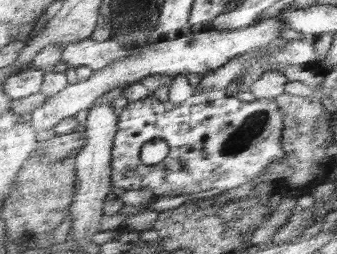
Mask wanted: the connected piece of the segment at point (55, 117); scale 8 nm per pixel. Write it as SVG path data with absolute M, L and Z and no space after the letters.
M271 17L256 24L230 30L196 30L190 29L174 40L165 40L143 46L141 53L133 53L124 60L113 62L95 71L91 78L84 82L70 83L62 93L54 97L48 97L45 103L33 111L30 116L30 126L36 132L53 130L56 124L60 124L66 118L74 118L78 112L90 109L97 102L97 98L104 97L104 94L115 88L126 87L140 83L142 78L151 74L176 76L180 74L206 74L218 70L221 66L227 65L231 60L240 57L247 52L253 52L257 48L266 47L274 40L282 38L282 28L287 26L287 22L280 17Z

